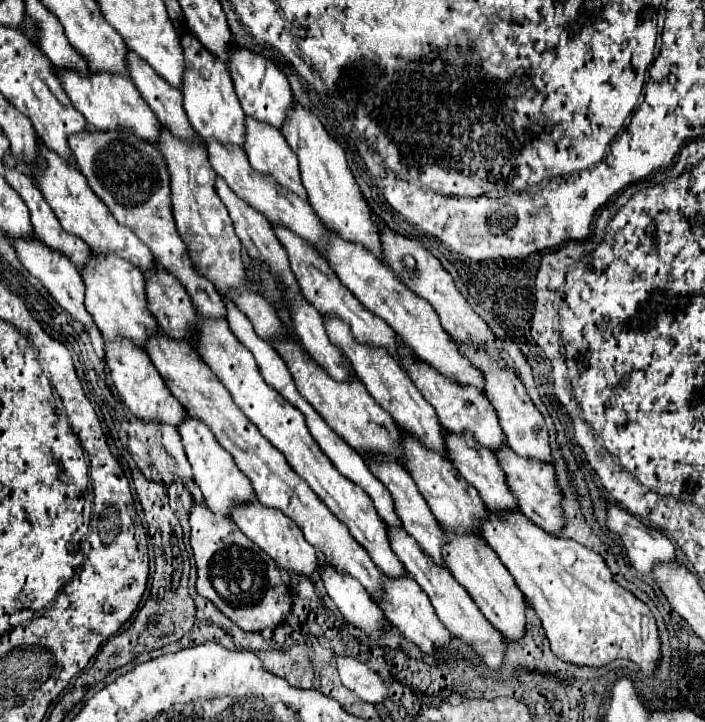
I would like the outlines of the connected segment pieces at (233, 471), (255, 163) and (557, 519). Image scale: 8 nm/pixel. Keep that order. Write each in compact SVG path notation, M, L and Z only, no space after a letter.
M186 415L184 421L178 425L178 433L182 437L186 457L192 465L192 477L194 477L196 485L200 487L206 505L210 509L214 509L214 513L230 515L234 505L254 499L254 489L250 489L250 481L246 481L246 475L234 465L234 459L230 457L230 453L226 453L218 445L216 437L210 433L210 429L200 419Z
M246 117L244 151L254 169L270 173L282 187L306 199L304 185L298 177L298 159L278 129L264 121Z
M502 445L496 451L496 459L498 459L500 469L504 471L508 489L514 493L514 497L518 501L518 509L532 523L542 527L544 531L548 531L548 533L558 531L564 525L564 515L562 515L562 509L560 509L562 495L560 495L560 489L556 485L554 467L546 465L544 461L532 461L532 459L526 459L526 457L518 457L508 445Z

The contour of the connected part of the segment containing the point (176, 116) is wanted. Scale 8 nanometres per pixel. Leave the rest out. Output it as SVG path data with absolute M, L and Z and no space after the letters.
M134 51L126 53L126 67L132 83L138 87L144 101L156 113L158 121L182 139L194 137L196 133L190 129L190 121L186 121L180 89L170 87L166 81L162 81L162 77L158 77L158 73L150 69L150 65Z

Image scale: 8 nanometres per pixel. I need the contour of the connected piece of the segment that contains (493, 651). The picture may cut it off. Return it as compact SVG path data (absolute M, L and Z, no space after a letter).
M388 525L386 531L388 531L388 541L390 541L392 551L402 561L406 571L414 577L414 581L418 581L418 585L426 591L438 619L446 625L446 629L450 633L454 633L456 637L474 645L474 649L484 657L484 663L488 665L488 669L498 671L500 665L504 663L504 651L506 651L504 641L502 641L502 633L498 633L490 625L490 621L486 621L486 617L482 617L480 609L474 605L474 601L470 601L470 595L466 593L466 589L462 589L462 585L458 585L454 581L454 577L450 577L448 569L444 569L442 565L436 565L430 559L430 555L414 541L414 537L410 537L402 527L390 527Z

